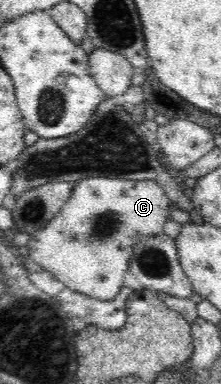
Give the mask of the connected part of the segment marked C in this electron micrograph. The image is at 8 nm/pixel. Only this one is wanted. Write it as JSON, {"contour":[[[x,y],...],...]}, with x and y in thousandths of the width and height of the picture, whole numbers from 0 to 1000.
{"contour":[[[407,461],[335,477],[317,518],[281,536],[204,594],[172,599],[122,630],[104,672],[154,680],[190,703],[222,706],[308,753],[376,763],[462,784],[516,779],[561,745],[584,706],[584,674],[611,633],[643,615],[692,615],[738,604],[742,578],[778,573],[774,534],[751,500],[710,471],[661,466],[597,471],[511,461]]]}

